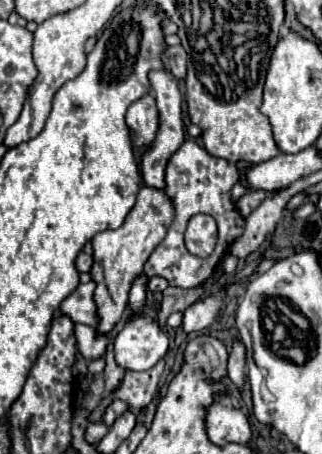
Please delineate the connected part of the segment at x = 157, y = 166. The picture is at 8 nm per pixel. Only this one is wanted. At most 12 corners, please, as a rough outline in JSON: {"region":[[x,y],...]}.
{"region":[[167,69],[149,71],[159,131],[143,155],[143,183],[165,189],[183,145],[181,91]]}

